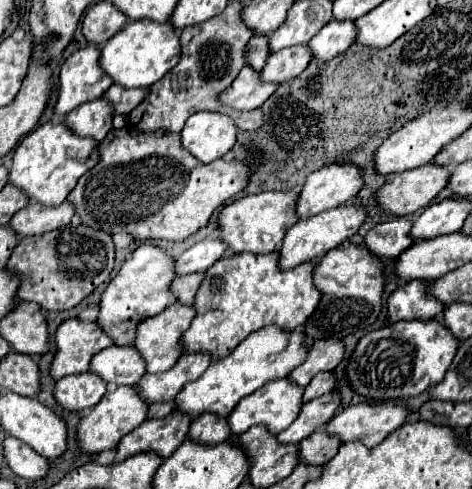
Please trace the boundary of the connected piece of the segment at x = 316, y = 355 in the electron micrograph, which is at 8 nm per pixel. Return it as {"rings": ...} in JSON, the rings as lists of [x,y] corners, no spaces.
{"rings":[[[316,340],[310,346],[308,358],[300,364],[288,378],[298,382],[300,386],[308,386],[310,380],[324,370],[334,370],[344,358],[344,342],[342,340]]]}

